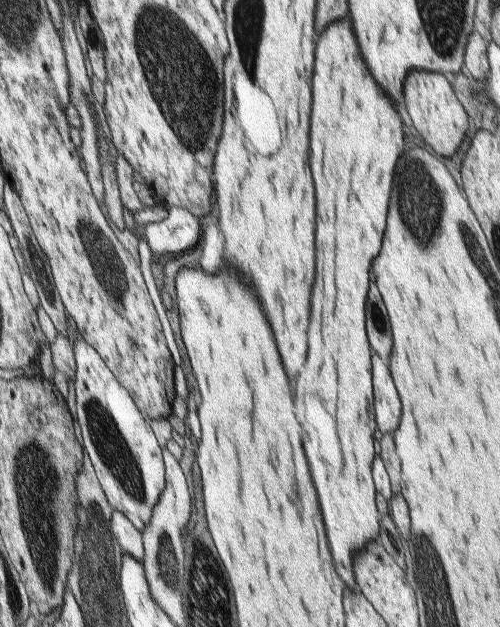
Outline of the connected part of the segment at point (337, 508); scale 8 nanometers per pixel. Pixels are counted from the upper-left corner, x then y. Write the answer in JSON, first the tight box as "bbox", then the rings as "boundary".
{"bbox":[295,17,403,591],"boundary":[[[349,17],[326,26],[318,35],[315,51],[317,49],[319,57],[315,57],[315,61],[319,61],[319,69],[315,69],[315,129],[311,129],[311,141],[315,141],[315,145],[311,145],[311,169],[315,169],[315,185],[319,185],[319,285],[315,285],[315,321],[311,321],[311,337],[307,337],[311,365],[299,373],[295,383],[305,391],[301,393],[303,413],[311,413],[303,417],[301,437],[307,441],[303,449],[307,449],[307,457],[311,457],[315,485],[319,485],[319,493],[323,493],[323,517],[327,517],[327,533],[331,533],[331,549],[335,549],[335,561],[339,561],[343,581],[357,591],[351,573],[351,557],[355,551],[363,549],[367,541],[377,539],[379,531],[371,481],[371,459],[376,455],[373,451],[373,377],[363,305],[369,285],[369,265],[379,255],[381,247],[395,161],[403,153],[403,131],[395,104],[378,88],[364,62]]]}

